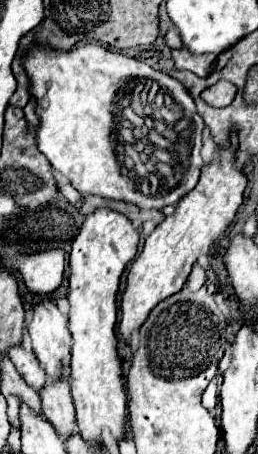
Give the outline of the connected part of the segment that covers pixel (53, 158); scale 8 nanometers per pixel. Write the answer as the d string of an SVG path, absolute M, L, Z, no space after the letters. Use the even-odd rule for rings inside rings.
M31 44L21 60L29 76L29 94L37 100L35 114L41 122L37 148L57 172L69 178L75 190L159 210L167 204L177 204L177 200L197 184L199 168L203 166L201 132L205 124L195 110L191 94L179 80L127 54L105 50L105 46L99 44L85 44L65 52L43 44ZM133 78L151 78L159 82L161 90L171 98L171 108L181 108L181 114L165 122L163 136L153 144L149 162L133 162L131 170L123 174L123 164L115 154L113 110L115 96L123 92L123 86Z

